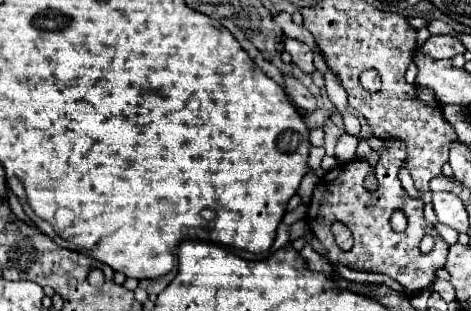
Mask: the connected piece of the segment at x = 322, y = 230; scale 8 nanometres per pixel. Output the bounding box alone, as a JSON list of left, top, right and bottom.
[306,138,448,294]

